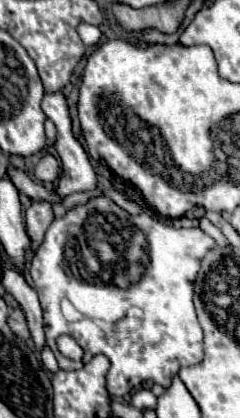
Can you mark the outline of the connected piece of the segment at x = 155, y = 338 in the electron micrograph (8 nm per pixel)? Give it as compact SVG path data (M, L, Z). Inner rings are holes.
M95 197L95 199L91 199L89 203L71 209L63 219L55 219L55 221L51 223L51 227L47 229L47 233L45 233L45 237L43 237L43 243L41 243L39 249L37 249L37 255L35 255L33 261L31 261L29 273L31 273L33 285L35 285L37 293L39 293L41 307L43 307L47 347L55 353L59 367L65 369L65 371L71 371L71 369L73 369L73 361L67 359L67 357L63 357L63 355L57 351L57 345L55 345L55 339L57 339L59 335L71 335L71 337L81 345L81 349L83 349L83 363L89 363L89 359L91 359L93 355L97 355L97 353L103 353L105 357L109 357L111 369L109 369L109 373L107 373L107 389L109 389L111 397L121 399L125 393L131 393L133 389L141 387L145 381L159 383L163 389L167 389L167 387L171 385L171 379L179 373L181 367L201 363L201 361L203 361L203 331L201 331L201 325L199 325L199 321L197 321L195 307L193 307L193 283L195 283L195 275L197 275L197 271L199 271L199 267L201 267L203 257L205 257L207 251L213 249L213 247L217 247L215 239L211 239L211 237L209 237L207 233L203 233L201 229L175 229L175 227L171 225L171 221L161 219L161 217L155 217L155 215L149 215L149 213L129 215L125 209L117 207L117 205L115 205L111 199L107 199L107 197ZM63 314L72 314L72 317L76 317L76 321L67 321L67 319L63 317Z

